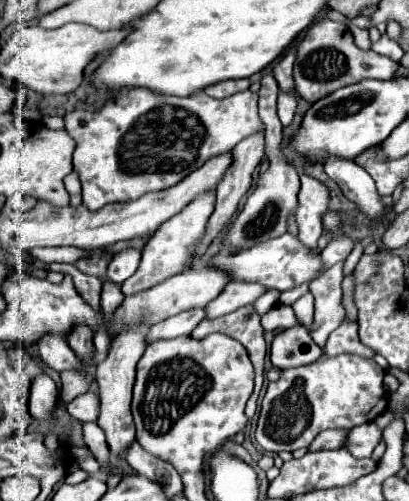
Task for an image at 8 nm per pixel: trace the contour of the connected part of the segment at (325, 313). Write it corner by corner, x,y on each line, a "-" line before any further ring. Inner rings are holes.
343,263
333,265
325,273
321,273
313,283
309,283
311,295
315,297
315,323
309,327
309,333
313,335
313,341
323,347
329,333
335,331
343,319
345,319
345,307
343,307

